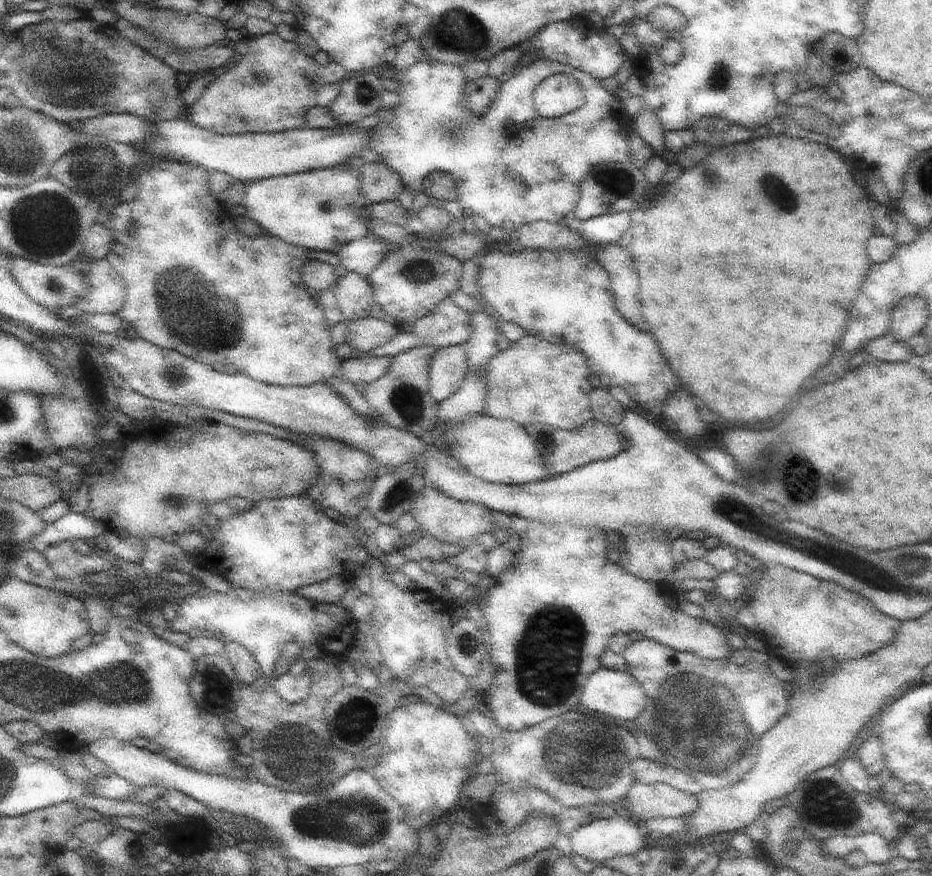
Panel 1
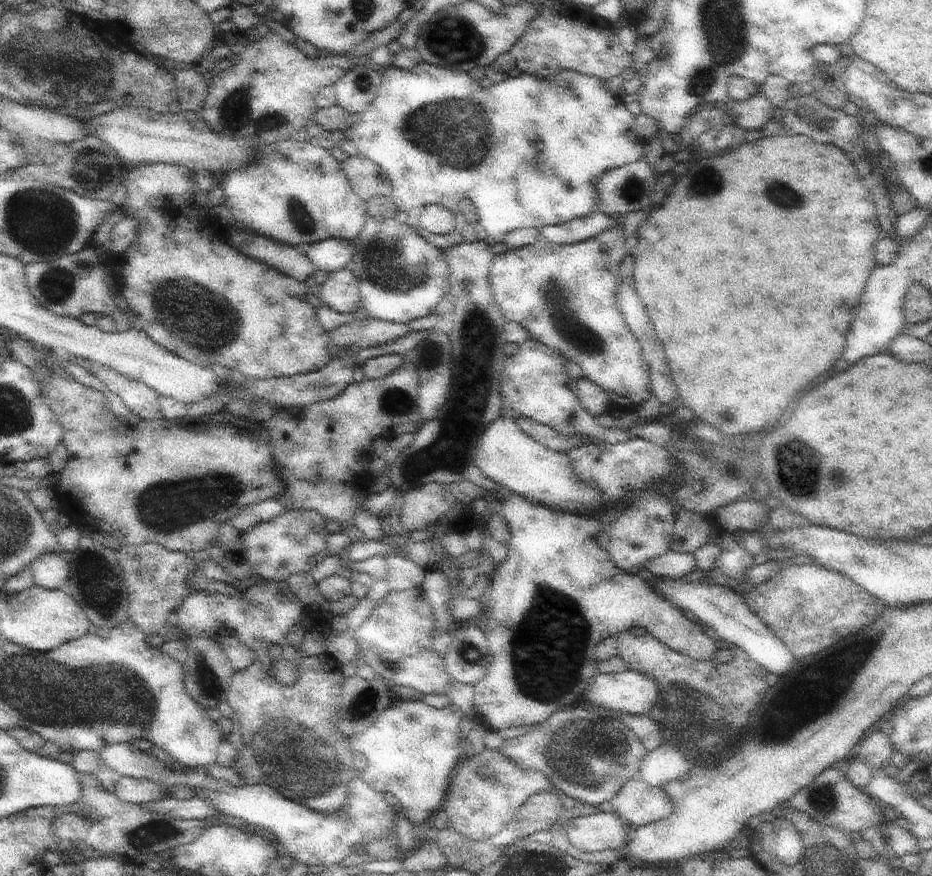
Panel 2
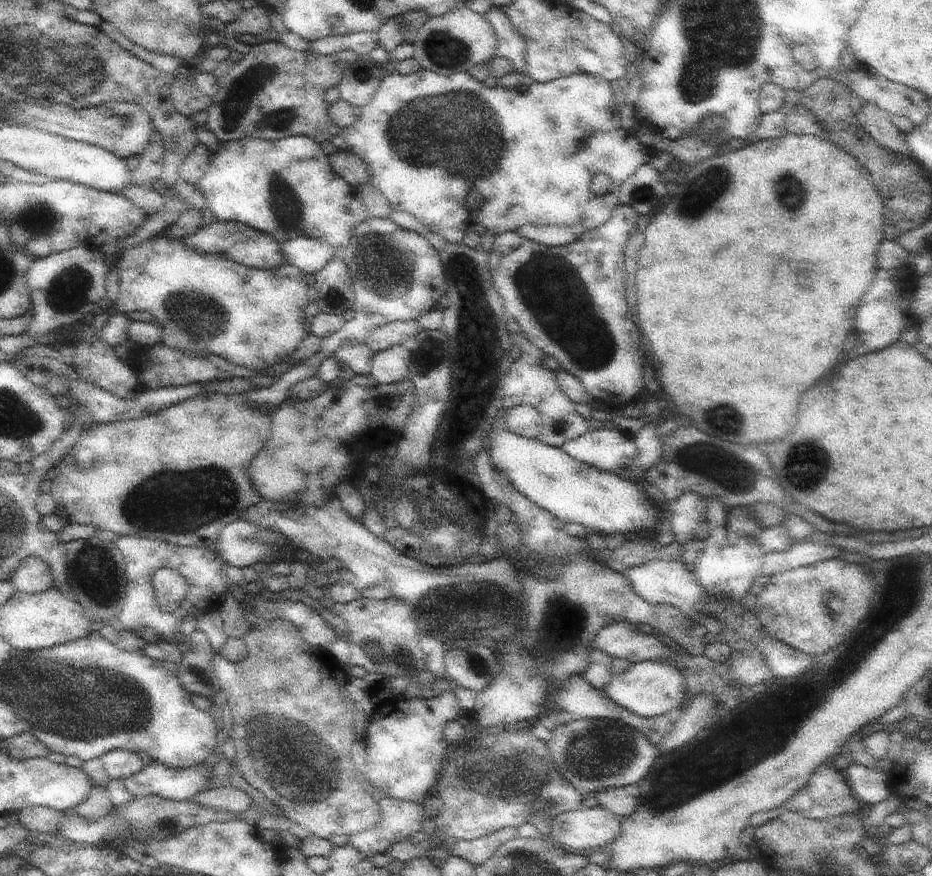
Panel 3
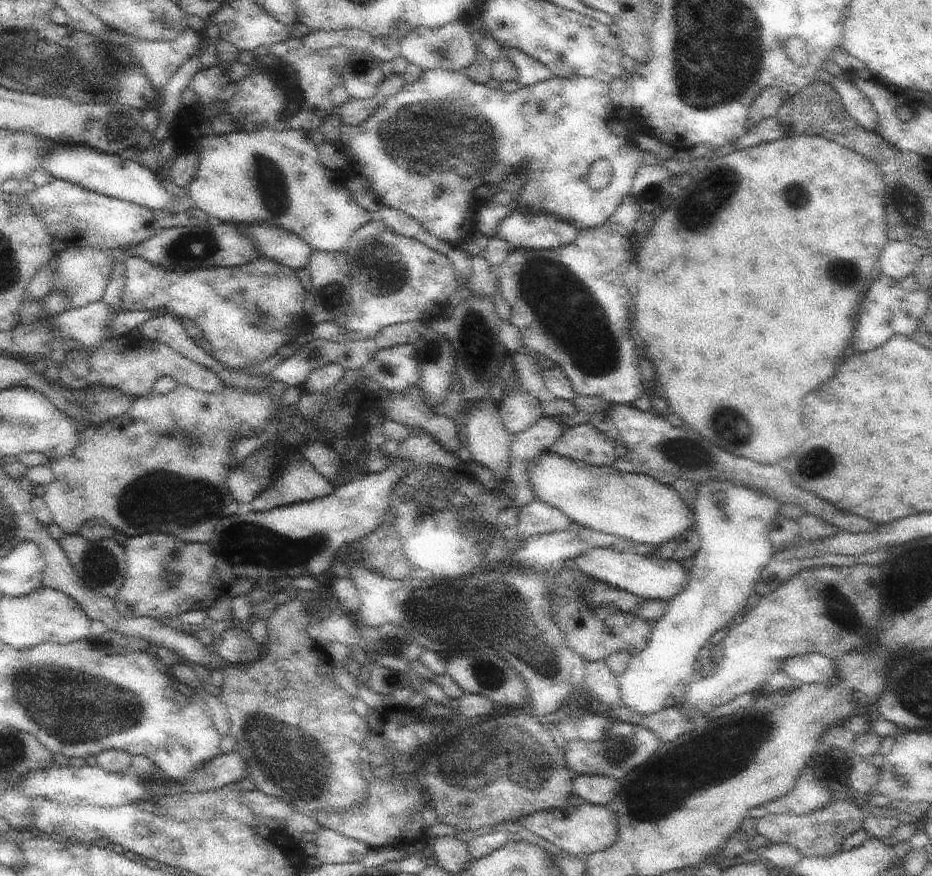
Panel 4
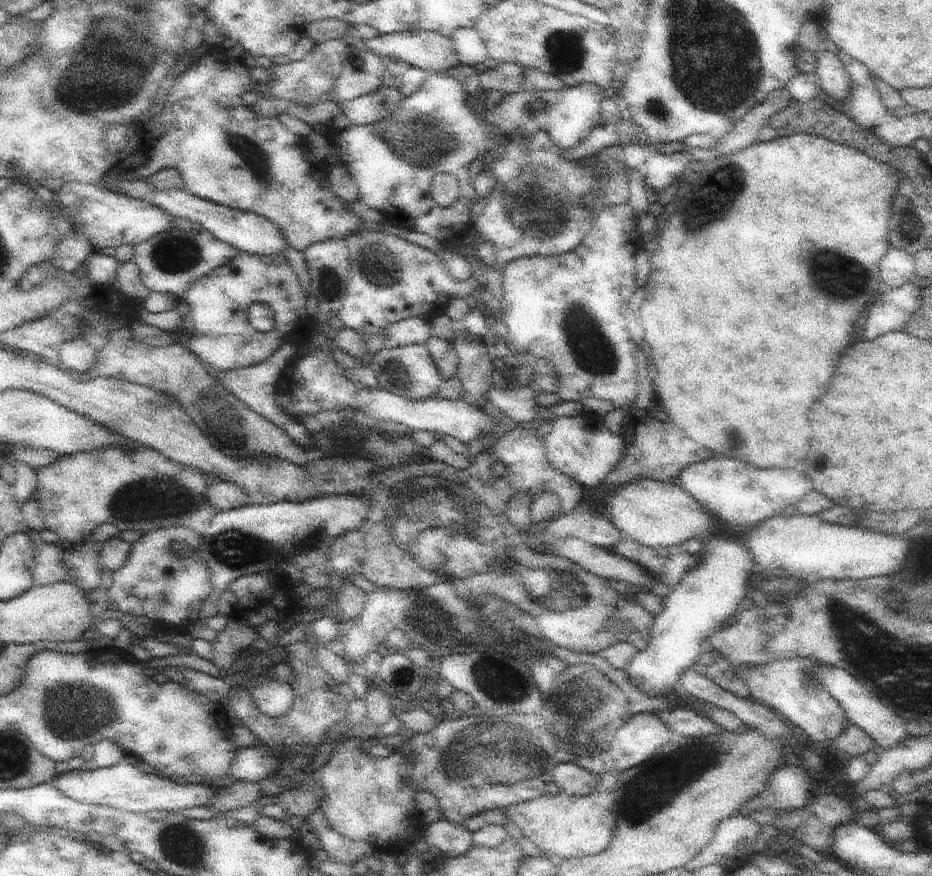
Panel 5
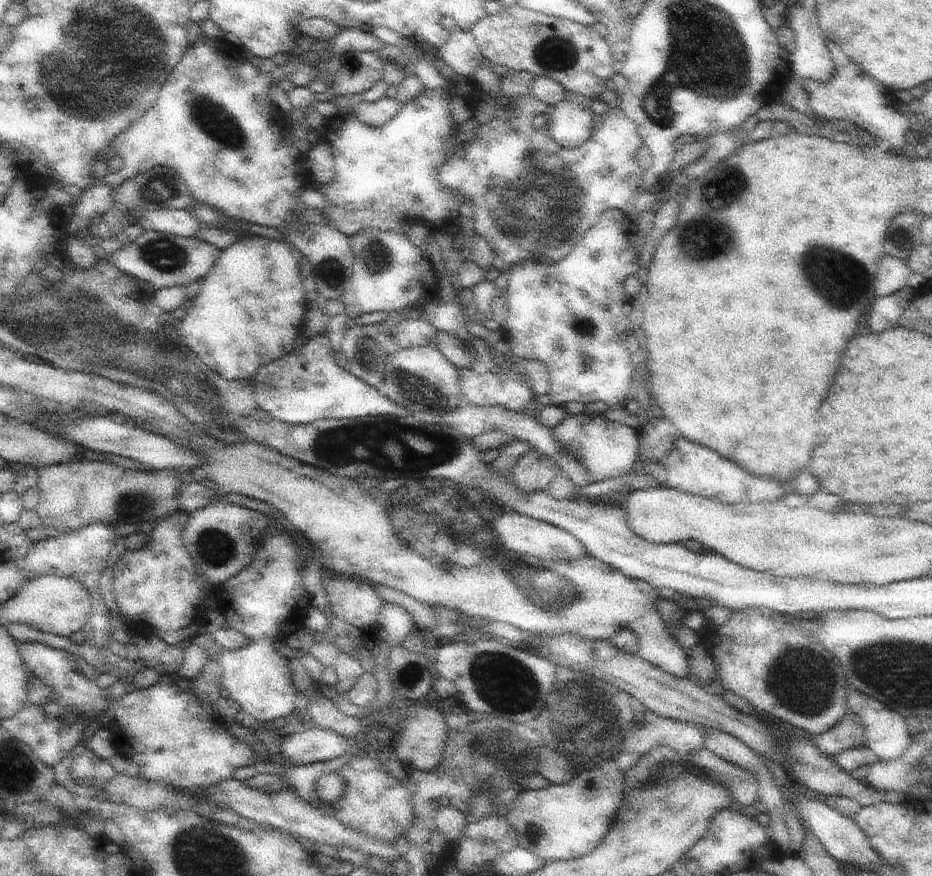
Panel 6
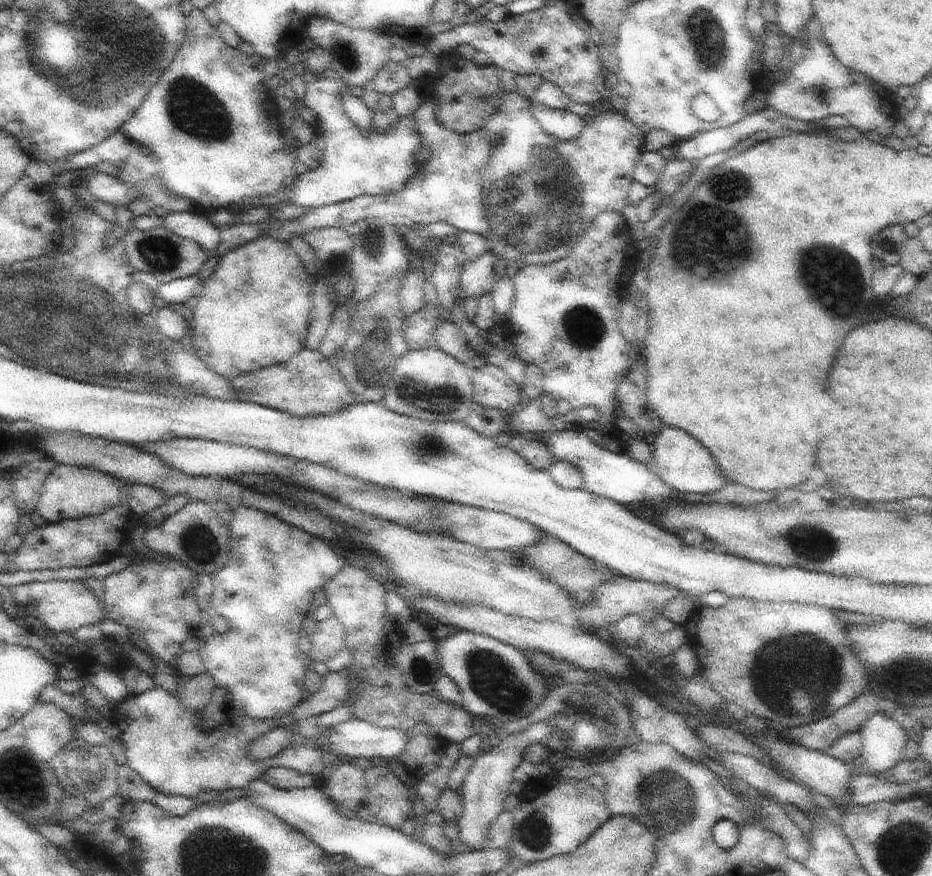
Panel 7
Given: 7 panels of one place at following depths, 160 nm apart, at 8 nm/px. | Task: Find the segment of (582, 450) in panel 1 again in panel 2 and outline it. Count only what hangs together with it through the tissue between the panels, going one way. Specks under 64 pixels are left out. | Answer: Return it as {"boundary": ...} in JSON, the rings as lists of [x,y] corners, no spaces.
{"boundary":[[[520,416],[516,418],[519,428],[530,438],[535,439],[536,442],[550,448],[550,450],[556,450],[556,452],[562,452],[568,455],[568,452],[576,446],[582,446],[591,442],[590,438],[564,438],[562,434],[558,434],[558,430],[550,428],[540,422],[536,422],[532,418]]]}

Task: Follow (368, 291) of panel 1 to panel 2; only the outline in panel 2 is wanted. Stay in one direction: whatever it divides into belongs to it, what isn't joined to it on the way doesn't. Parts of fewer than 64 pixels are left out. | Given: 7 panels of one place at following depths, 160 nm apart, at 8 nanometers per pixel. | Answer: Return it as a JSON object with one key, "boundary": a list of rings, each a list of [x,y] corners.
{"boundary":[[[350,267],[323,274],[316,293],[320,302],[342,315],[355,314],[361,308],[360,284]]]}

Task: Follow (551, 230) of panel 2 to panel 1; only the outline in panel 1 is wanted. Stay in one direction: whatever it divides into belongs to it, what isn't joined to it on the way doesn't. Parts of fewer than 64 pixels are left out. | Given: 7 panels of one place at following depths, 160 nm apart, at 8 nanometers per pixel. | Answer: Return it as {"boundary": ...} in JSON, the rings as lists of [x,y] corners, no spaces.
{"boundary":[[[628,211],[600,215],[588,220],[575,217],[569,227],[578,230],[589,241],[618,243],[620,236],[634,225]]]}

